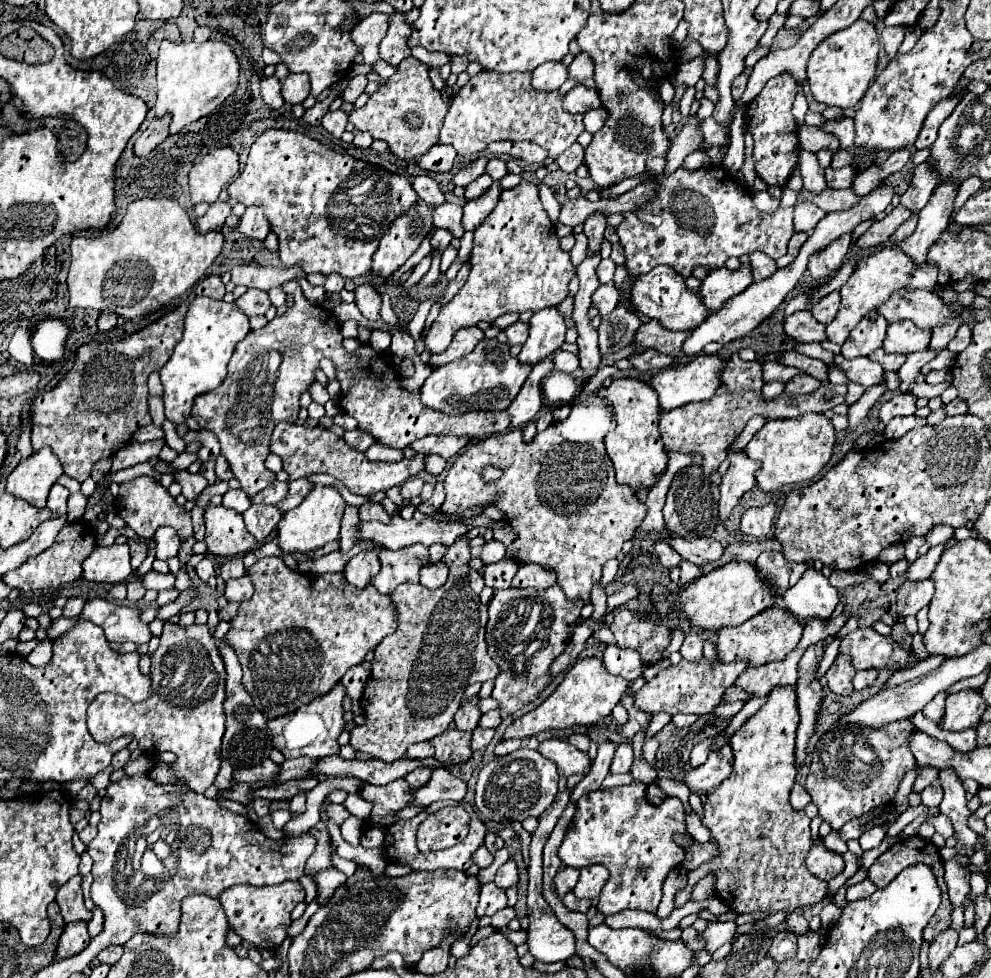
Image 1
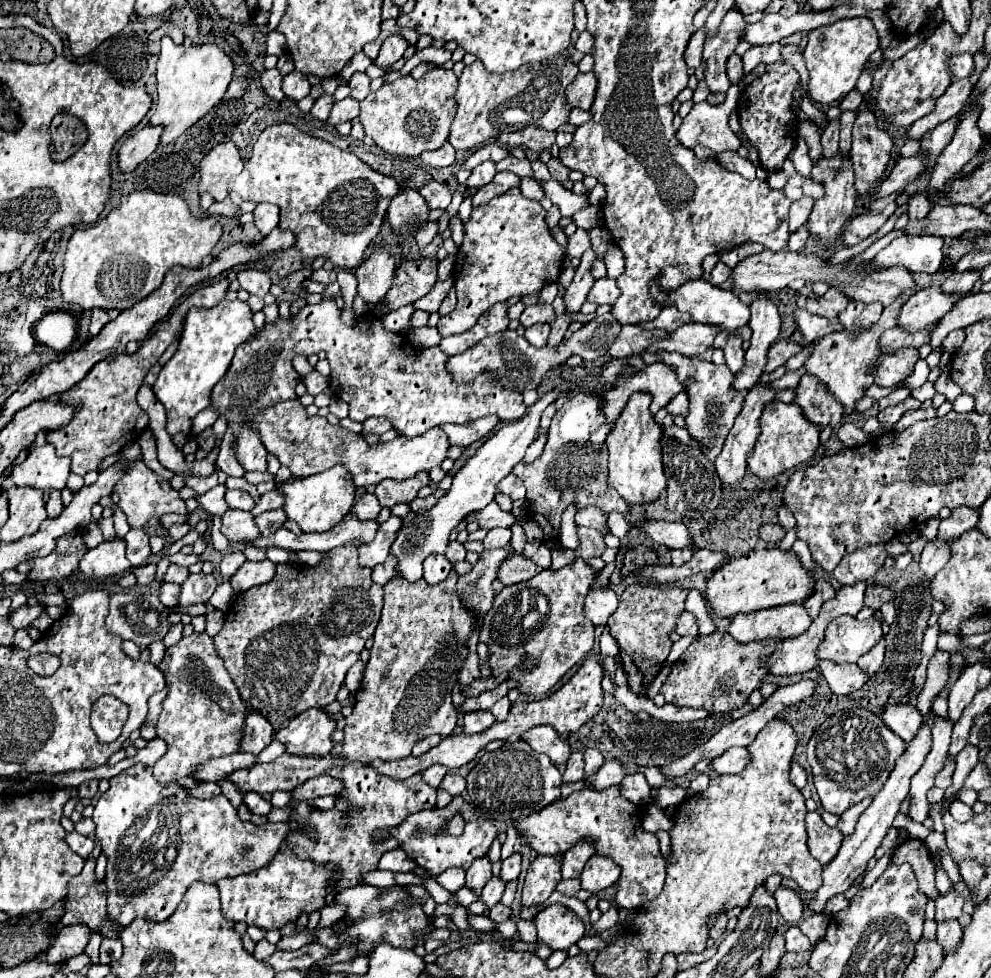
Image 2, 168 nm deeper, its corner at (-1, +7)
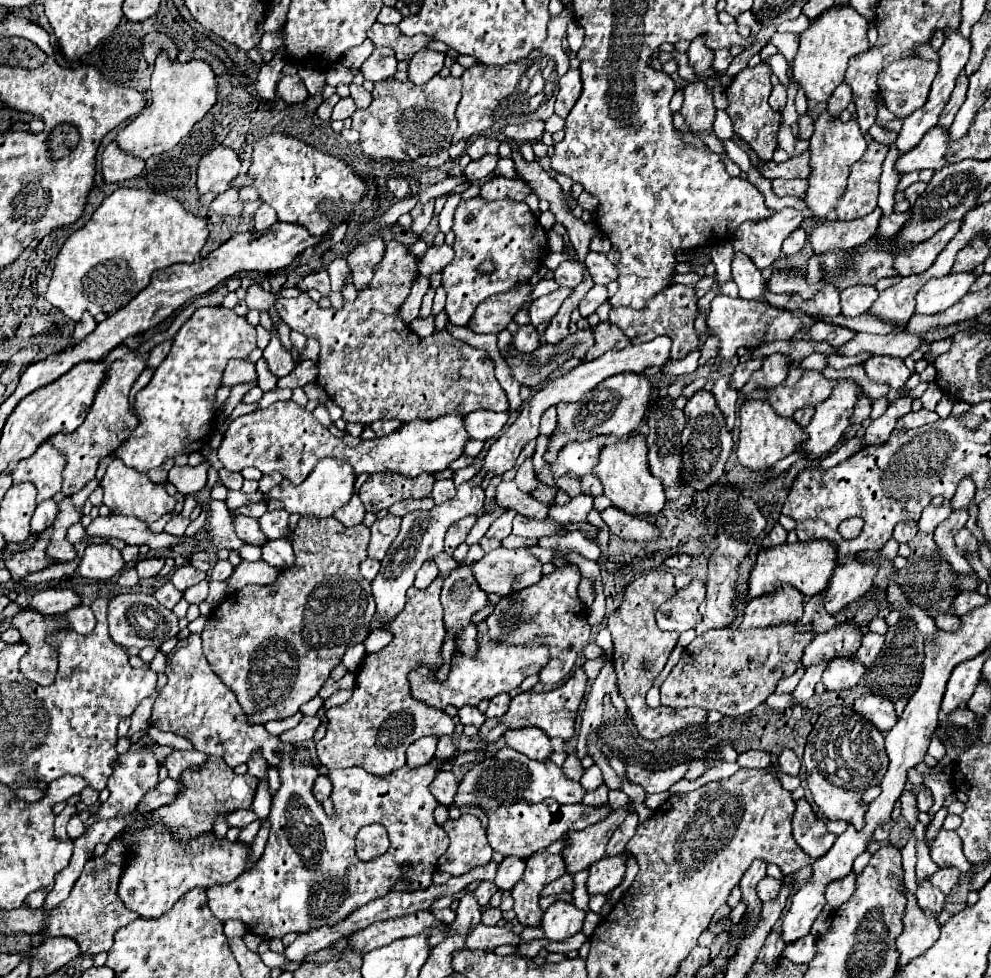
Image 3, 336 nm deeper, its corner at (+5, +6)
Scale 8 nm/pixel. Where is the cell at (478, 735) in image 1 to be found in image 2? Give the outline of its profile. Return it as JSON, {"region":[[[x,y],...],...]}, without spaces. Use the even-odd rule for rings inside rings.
{"region":[[[471,711],[463,715],[463,731],[465,733],[481,733],[495,723],[495,717],[491,711]]]}

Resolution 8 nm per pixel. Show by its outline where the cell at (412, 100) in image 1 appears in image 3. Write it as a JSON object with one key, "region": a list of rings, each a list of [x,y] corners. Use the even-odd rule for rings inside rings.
{"region":[[[433,76],[427,84],[413,84],[413,82],[399,82],[395,78],[389,78],[387,82],[377,82],[373,88],[373,102],[365,110],[355,110],[353,128],[359,130],[359,146],[363,152],[371,158],[391,158],[391,160],[415,160],[423,154],[435,154],[439,150],[445,150],[451,146],[451,138],[457,128],[455,108],[461,100],[461,80],[447,76]]]}

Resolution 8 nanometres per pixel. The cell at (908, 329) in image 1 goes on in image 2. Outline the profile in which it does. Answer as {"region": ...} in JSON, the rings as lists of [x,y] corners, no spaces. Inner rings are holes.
{"region":[[[927,287],[917,291],[901,309],[899,315],[899,327],[907,329],[909,333],[917,333],[931,323],[939,321],[953,309],[953,305],[959,301],[959,295],[945,293],[945,307],[943,307],[943,289],[941,287]]]}

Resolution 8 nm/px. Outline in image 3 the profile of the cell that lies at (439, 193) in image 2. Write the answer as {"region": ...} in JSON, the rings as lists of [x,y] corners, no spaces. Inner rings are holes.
{"region":[[[429,200],[429,202],[425,202],[425,204],[415,204],[415,208],[409,212],[411,216],[413,216],[413,226],[411,226],[411,230],[415,232],[415,234],[421,234],[425,228],[427,228],[427,224],[431,222],[431,216],[433,216],[433,206],[435,206],[435,200]]]}

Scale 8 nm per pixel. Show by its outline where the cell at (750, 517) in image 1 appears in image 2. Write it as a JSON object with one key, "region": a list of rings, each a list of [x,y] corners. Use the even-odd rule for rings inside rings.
{"region":[[[771,523],[769,525],[763,525],[759,533],[761,533],[761,539],[765,543],[773,543],[773,545],[779,543],[785,537],[785,531],[783,531],[783,527],[779,523],[775,523],[775,525],[771,525]]]}

